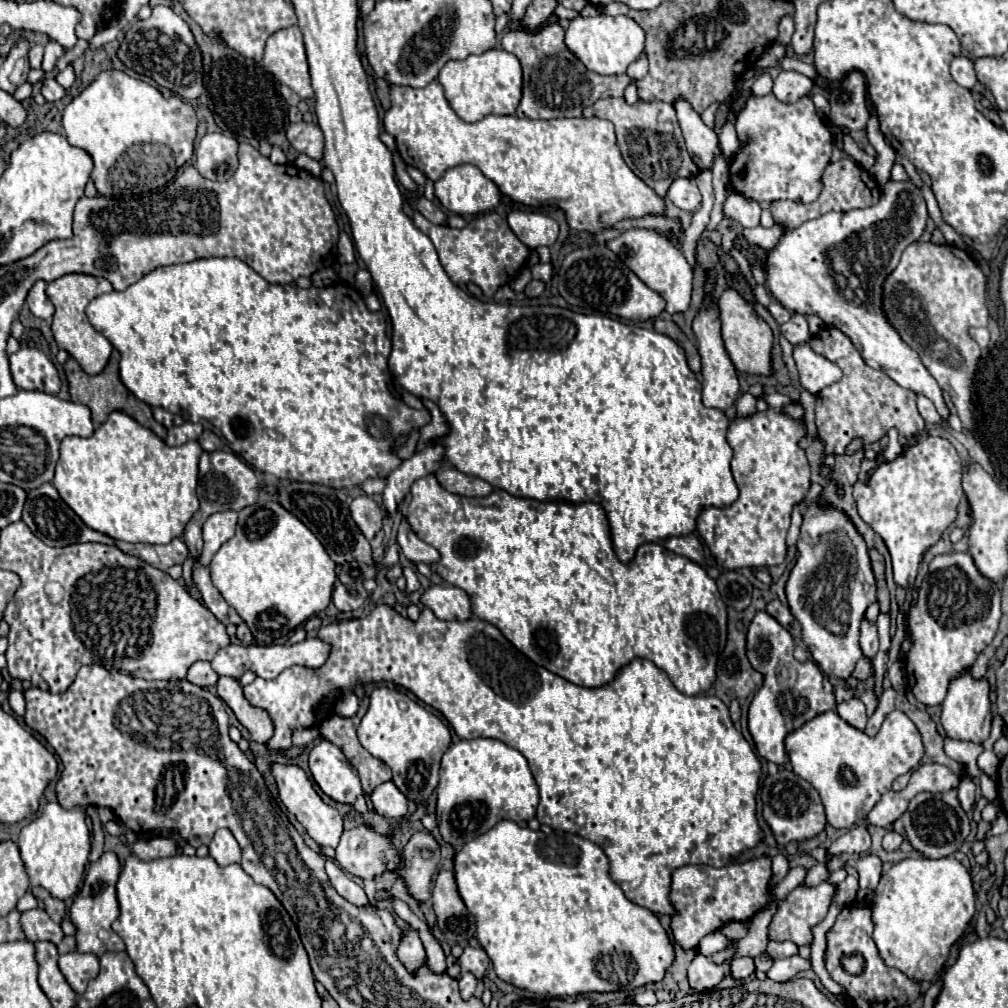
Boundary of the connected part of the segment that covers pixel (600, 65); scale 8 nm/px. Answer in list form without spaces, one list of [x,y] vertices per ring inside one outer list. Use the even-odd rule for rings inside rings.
[[[628,16],[576,18],[566,30],[566,46],[582,60],[586,68],[600,74],[624,74],[626,68],[644,54],[644,30]]]

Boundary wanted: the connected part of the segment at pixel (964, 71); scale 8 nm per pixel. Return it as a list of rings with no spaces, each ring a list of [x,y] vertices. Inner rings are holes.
[[[956,56],[956,58],[950,62],[950,74],[952,74],[952,78],[954,78],[960,86],[964,86],[964,88],[968,88],[968,90],[972,90],[972,86],[976,84],[974,64],[972,64],[972,60],[966,58],[966,56]]]

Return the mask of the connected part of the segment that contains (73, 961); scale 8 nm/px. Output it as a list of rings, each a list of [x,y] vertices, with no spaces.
[[[68,952],[58,958],[58,968],[72,990],[80,994],[88,986],[88,980],[92,980],[92,976],[96,976],[96,972],[100,970],[100,960],[92,954]]]

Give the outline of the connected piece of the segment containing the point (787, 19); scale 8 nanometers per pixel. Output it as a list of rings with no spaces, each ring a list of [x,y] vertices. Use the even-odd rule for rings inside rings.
[[[784,16],[784,18],[782,18],[782,26],[780,26],[780,32],[778,32],[776,42],[782,42],[784,46],[788,46],[788,44],[790,44],[790,38],[792,38],[792,32],[794,32],[792,16]]]

